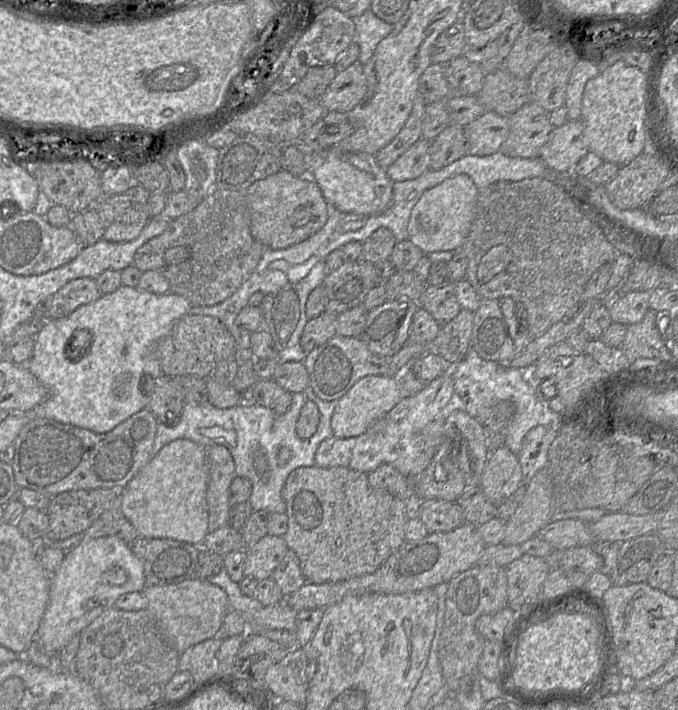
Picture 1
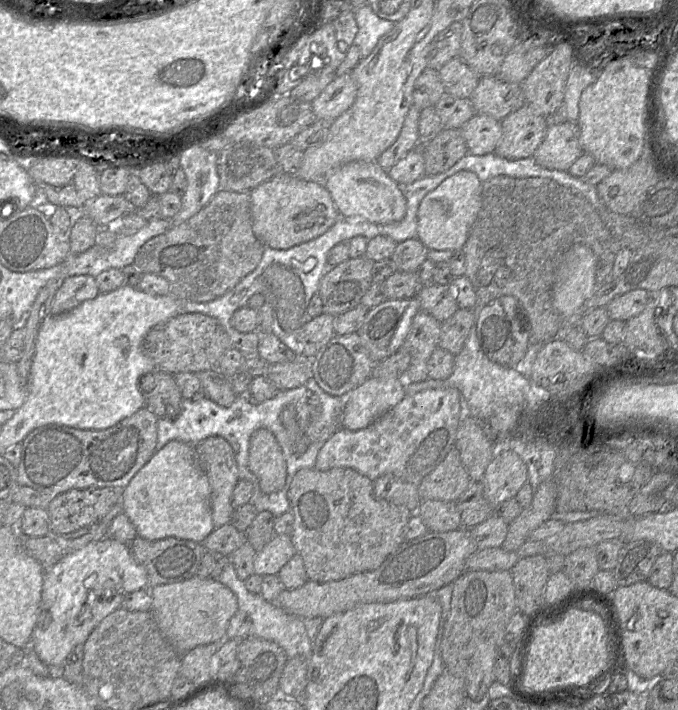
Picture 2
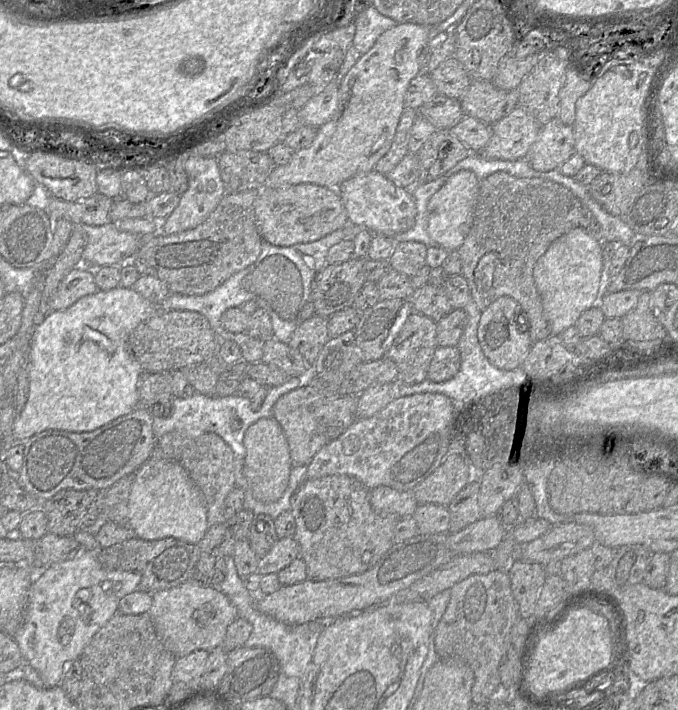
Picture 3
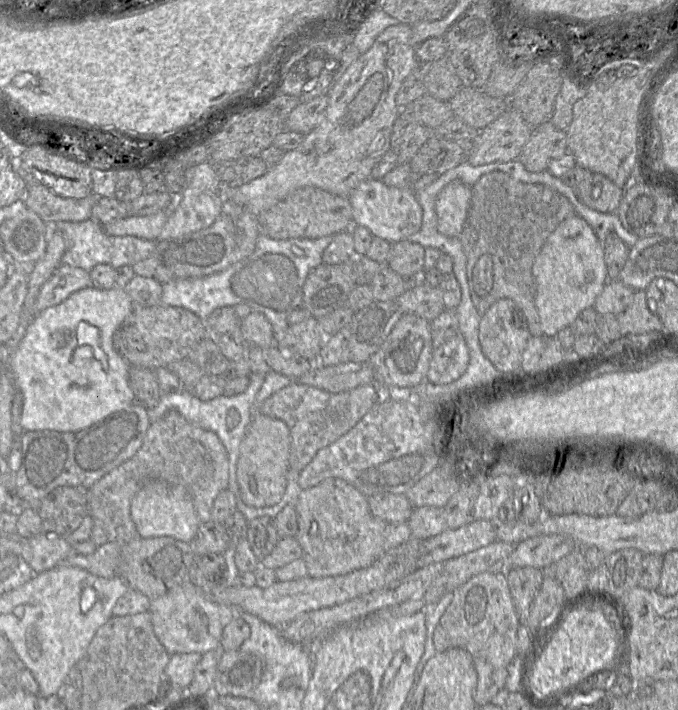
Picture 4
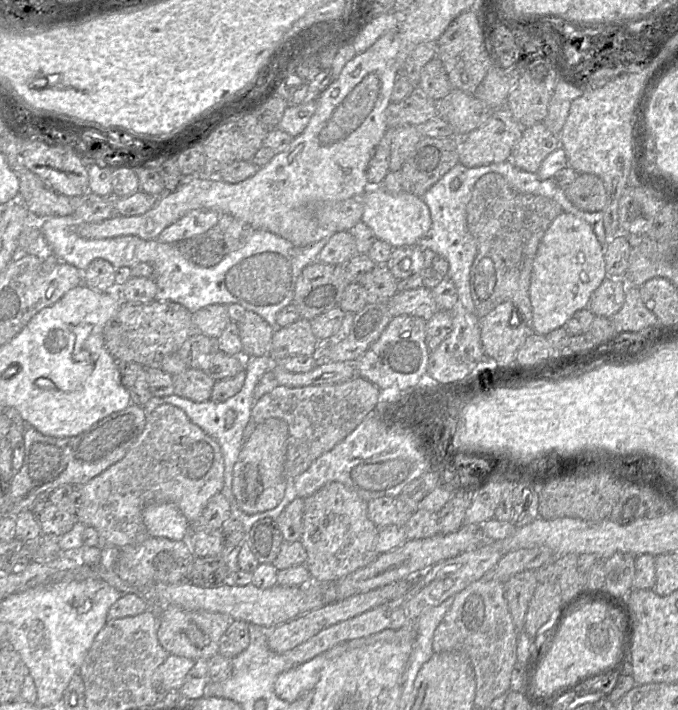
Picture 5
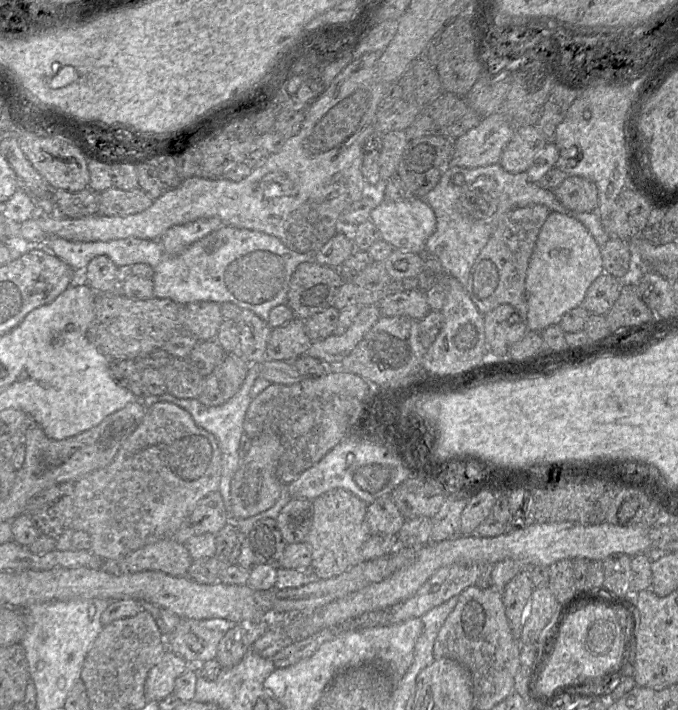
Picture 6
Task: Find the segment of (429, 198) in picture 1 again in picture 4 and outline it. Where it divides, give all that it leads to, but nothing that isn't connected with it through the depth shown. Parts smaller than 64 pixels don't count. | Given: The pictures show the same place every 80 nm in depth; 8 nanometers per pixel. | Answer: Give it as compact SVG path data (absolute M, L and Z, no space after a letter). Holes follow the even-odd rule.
M459 180L451 181L435 202L437 229L447 237L459 237L467 218L472 188Z

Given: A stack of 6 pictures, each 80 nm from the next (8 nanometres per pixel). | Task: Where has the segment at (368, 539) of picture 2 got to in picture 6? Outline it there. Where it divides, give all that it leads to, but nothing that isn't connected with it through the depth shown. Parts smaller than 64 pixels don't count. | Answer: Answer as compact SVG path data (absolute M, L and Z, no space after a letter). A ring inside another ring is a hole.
M342 488L329 490L314 500L313 519L304 543L312 552L310 576L326 580L341 575L363 560L362 547L371 536L366 522L367 504Z

